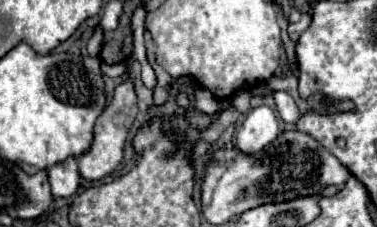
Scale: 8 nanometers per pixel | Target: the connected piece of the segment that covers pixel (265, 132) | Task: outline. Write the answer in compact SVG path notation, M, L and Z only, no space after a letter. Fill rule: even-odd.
M269 106L253 108L237 132L235 146L243 154L255 154L271 144L279 134L279 122Z

